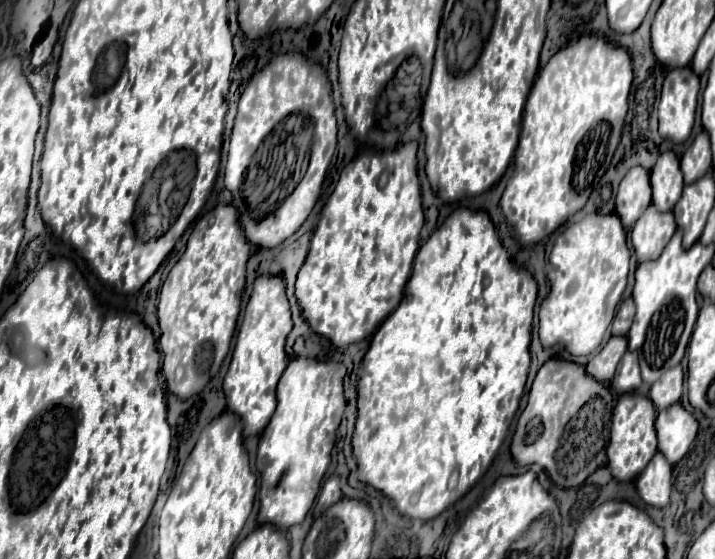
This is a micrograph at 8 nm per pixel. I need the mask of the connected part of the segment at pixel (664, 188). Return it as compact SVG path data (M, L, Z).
M674 152L660 154L656 166L650 172L650 184L652 184L652 204L660 212L672 212L684 188L680 160Z

